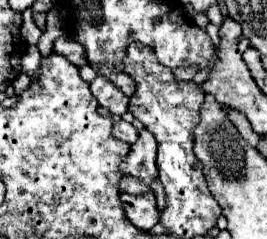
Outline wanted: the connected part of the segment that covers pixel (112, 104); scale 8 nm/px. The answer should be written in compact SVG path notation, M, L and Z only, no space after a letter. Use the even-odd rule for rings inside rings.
M98 75L98 79L90 83L90 89L98 105L108 109L112 115L124 115L128 111L128 97L104 75Z

